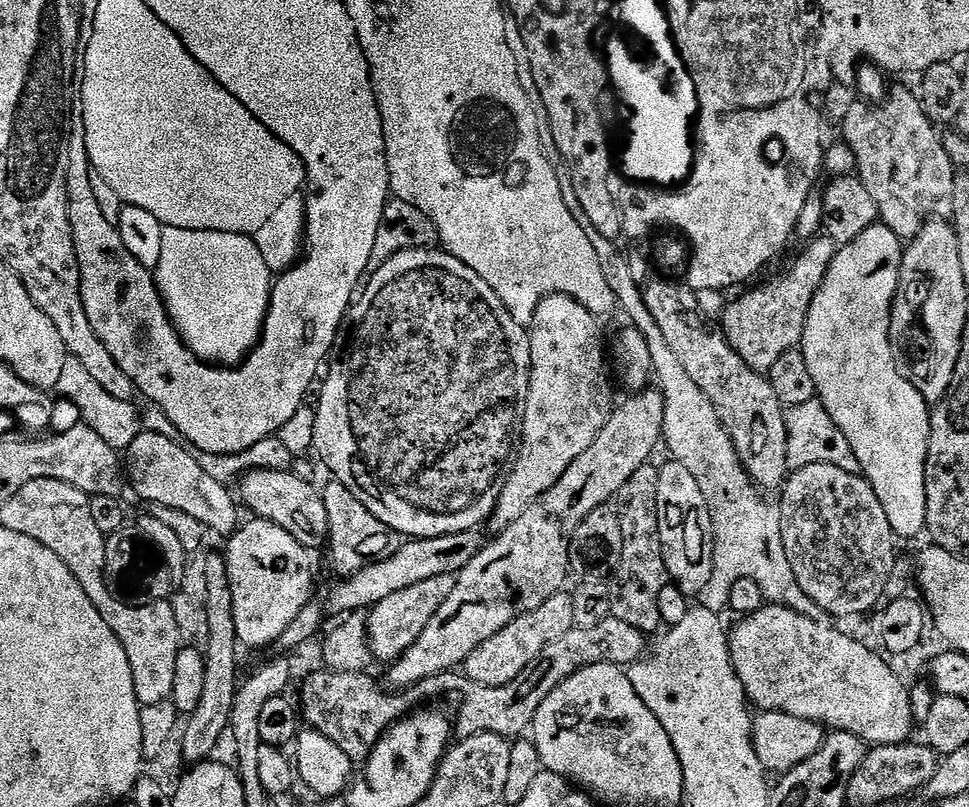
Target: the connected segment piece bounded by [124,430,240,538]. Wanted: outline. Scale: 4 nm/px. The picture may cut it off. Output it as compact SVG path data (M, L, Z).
M139 431L137 433L137 436L134 438L133 442L131 442L126 449L125 456L126 462L124 461L125 467L126 467L126 476L128 479L128 476L130 478L130 482L132 484L132 488L135 492L135 494L142 500L144 500L146 504L158 504L158 505L164 505L166 507L170 508L176 508L176 510L181 510L185 514L188 514L189 516L193 516L193 518L198 519L198 521L202 522L205 526L207 531L210 531L213 535L214 533L222 535L222 538L226 538L233 534L233 532L236 531L240 518L237 518L236 516L236 506L238 507L237 501L235 500L235 497L233 498L230 496L229 487L227 485L224 485L220 482L216 482L216 480L213 480L211 476L208 475L207 472L203 468L201 468L198 465L198 462L196 462L193 453L186 449L184 450L181 446L183 446L179 441L174 441L172 439L166 438L164 435L156 434L156 433L150 433L146 431Z

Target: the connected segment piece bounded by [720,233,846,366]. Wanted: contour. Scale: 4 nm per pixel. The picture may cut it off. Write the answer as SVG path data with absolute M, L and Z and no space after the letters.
M827 233L816 237L786 268L774 273L768 280L760 283L756 288L744 293L740 298L730 303L722 314L721 333L732 349L745 361L753 366L764 366L775 344L793 343L794 334L798 334L803 328L809 304L836 254L845 247L838 236Z

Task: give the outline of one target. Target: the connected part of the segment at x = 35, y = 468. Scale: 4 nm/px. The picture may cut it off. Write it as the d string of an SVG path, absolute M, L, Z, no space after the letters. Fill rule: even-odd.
M83 422L77 424L77 430L70 434L70 444L58 444L58 450L54 450L54 446L50 448L50 444L54 444L54 440L50 437L44 438L43 445L38 442L38 456L36 458L44 458L44 460L56 460L56 462L28 462L24 466L24 470L16 476L16 480L24 480L31 474L35 480L38 479L38 474L44 474L44 478L54 478L58 482L66 482L70 486L74 486L78 490L88 493L89 497L93 496L115 496L121 495L120 488L116 483L119 482L120 476L122 480L122 468L119 464L116 465L118 452L110 447L91 429L91 426ZM64 454L64 462L58 462L58 458L62 458Z

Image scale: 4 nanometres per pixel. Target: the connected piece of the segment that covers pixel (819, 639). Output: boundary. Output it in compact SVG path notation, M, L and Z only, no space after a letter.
M779 602L765 603L756 612L747 613L733 632L726 648L735 676L744 687L743 695L766 712L794 714L794 718L823 724L825 729L846 731L856 735L868 746L885 746L905 743L912 732L912 704L908 701L909 689L898 682L881 658L875 657L859 641L851 640L840 631L823 628L795 612L795 607Z

